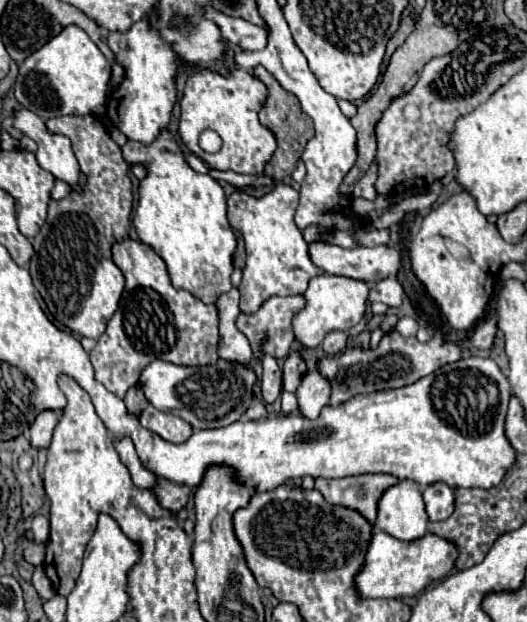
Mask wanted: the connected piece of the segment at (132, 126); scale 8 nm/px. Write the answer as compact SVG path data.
M151 18L135 22L125 34L111 32L107 44L125 68L125 78L115 92L115 106L109 106L107 114L111 122L129 140L151 144L159 136L161 128L169 124L171 118L171 108L177 96L177 56L171 46L159 38L159 32L151 28Z

